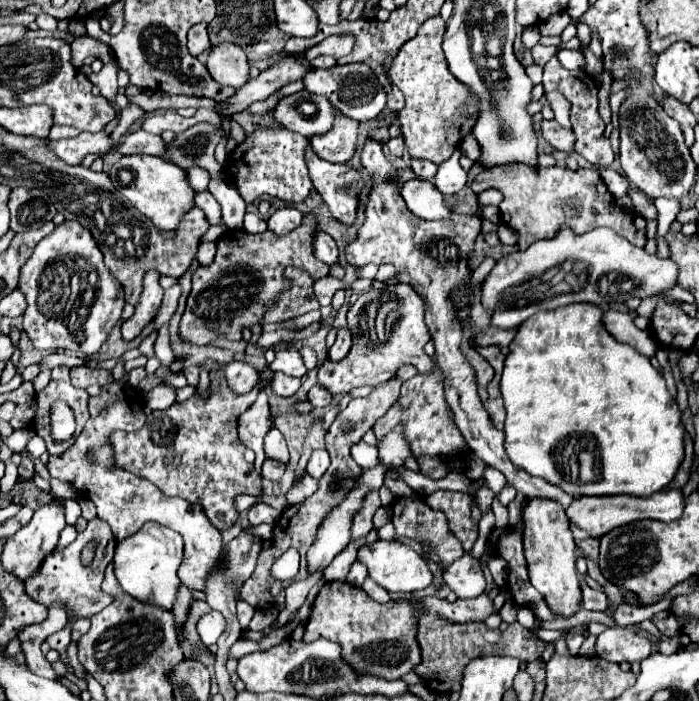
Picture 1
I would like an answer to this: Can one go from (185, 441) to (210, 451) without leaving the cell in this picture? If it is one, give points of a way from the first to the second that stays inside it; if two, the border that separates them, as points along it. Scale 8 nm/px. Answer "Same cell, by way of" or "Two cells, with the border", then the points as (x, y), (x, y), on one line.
Same cell, by way of (204, 447)

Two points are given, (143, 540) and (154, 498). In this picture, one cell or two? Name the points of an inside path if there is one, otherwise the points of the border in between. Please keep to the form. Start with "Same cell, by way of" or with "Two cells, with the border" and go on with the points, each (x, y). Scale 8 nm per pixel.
Two cells, with the border (118, 541), (132, 536), (147, 522), (156, 522), (178, 532), (184, 542), (184, 558), (178, 569), (178, 577), (182, 585)

